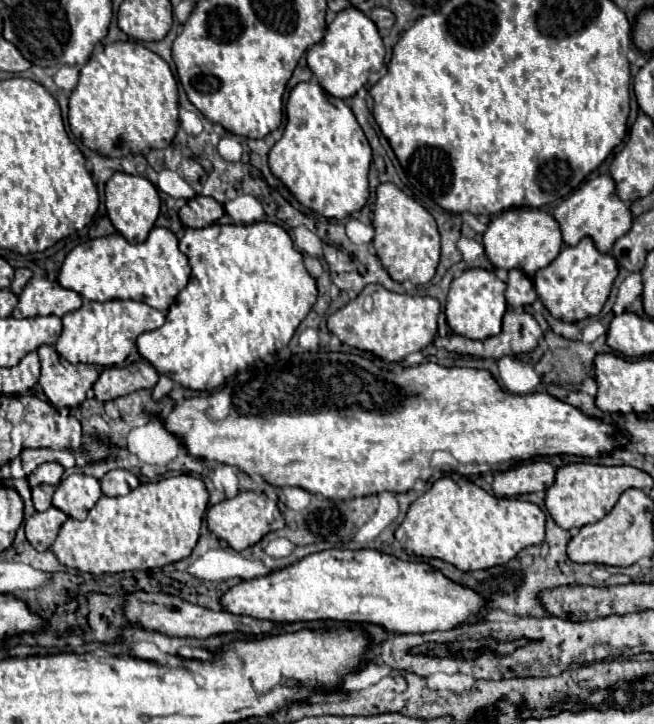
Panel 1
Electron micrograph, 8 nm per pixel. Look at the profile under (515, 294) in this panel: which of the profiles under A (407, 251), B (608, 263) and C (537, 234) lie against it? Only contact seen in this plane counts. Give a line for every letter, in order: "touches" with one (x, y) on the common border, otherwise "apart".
A: apart
B: touches (535, 289)
C: touches (521, 270)

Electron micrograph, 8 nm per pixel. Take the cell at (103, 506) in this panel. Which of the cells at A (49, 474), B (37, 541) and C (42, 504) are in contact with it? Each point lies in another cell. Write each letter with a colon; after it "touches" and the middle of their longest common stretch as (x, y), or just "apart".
A: apart
B: touches (58, 532)
C: apart

